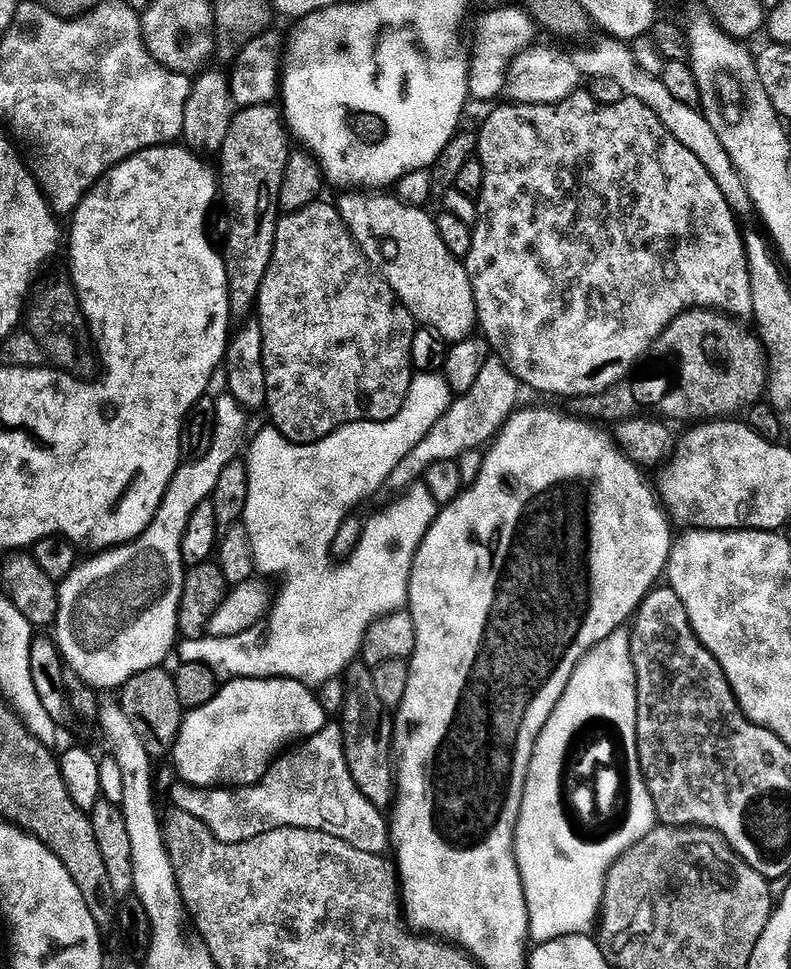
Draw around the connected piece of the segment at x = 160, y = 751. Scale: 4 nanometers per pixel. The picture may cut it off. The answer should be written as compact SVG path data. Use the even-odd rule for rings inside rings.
M167 667L151 668L145 672L134 674L119 689L119 711L126 714L126 718L134 726L142 746L153 758L167 757L176 746L176 739L180 733L180 723L184 720L186 709L178 702L178 692L174 690L174 678Z

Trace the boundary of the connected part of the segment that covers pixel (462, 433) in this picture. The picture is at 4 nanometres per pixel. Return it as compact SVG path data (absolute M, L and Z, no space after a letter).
M503 359L487 360L482 366L482 374L478 374L478 378L475 379L474 386L470 386L470 390L459 393L453 399L452 405L442 414L442 418L434 422L430 434L426 434L426 438L422 438L422 442L418 442L414 450L410 450L406 461L409 481L419 481L424 472L430 470L430 466L434 466L434 462L459 461L460 456L466 455L467 452L491 445L492 441L499 436L505 422L513 412L517 411L521 403L519 402L520 391L522 391L520 381L508 369Z

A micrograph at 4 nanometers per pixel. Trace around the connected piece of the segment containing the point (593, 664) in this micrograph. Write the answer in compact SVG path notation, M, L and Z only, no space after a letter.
M618 630L614 634L610 634L602 642L593 646L578 661L562 698L550 714L542 734L536 739L532 761L528 767L528 778L520 807L520 817L516 823L514 851L528 907L526 932L533 941L536 939L537 945L557 940L563 936L587 936L597 927L600 908L604 905L604 887L608 871L614 866L614 862L618 862L620 856L624 856L633 848L635 844L632 840L638 843L648 832L648 820L631 820L628 826L618 834L618 838L609 840L606 844L599 844L598 848L593 850L573 839L573 834L568 831L563 816L557 810L560 755L564 753L564 746L572 735L572 729L576 728L577 724L581 724L581 721L588 720L593 716L604 716L609 720L615 720L616 724L621 725L626 731L636 730L636 675L630 654L630 635L627 631Z

